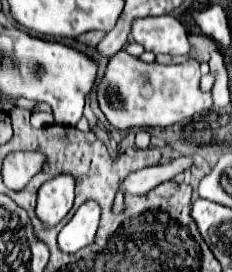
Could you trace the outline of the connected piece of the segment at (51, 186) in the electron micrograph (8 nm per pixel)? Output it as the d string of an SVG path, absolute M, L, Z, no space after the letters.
M60 173L46 181L38 189L36 215L46 229L56 227L74 205L74 177L70 173Z

